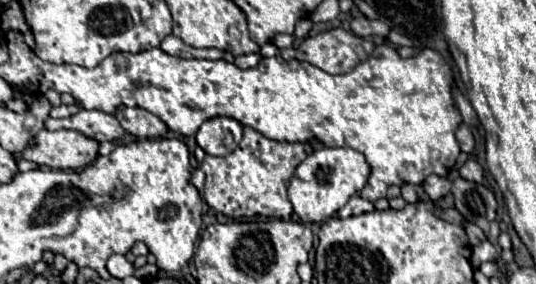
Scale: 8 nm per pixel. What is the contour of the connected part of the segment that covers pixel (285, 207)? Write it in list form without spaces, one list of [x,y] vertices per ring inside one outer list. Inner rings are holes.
[[[243,127],[243,139],[233,153],[225,157],[205,155],[201,163],[201,171],[205,173],[203,199],[207,201],[209,207],[227,217],[265,215],[265,217],[291,219],[293,205],[287,197],[289,181],[293,179],[297,165],[311,151],[321,147],[325,145],[317,139],[309,139],[305,143],[281,143],[267,139],[265,135],[259,135],[259,131],[255,131],[253,127]]]

